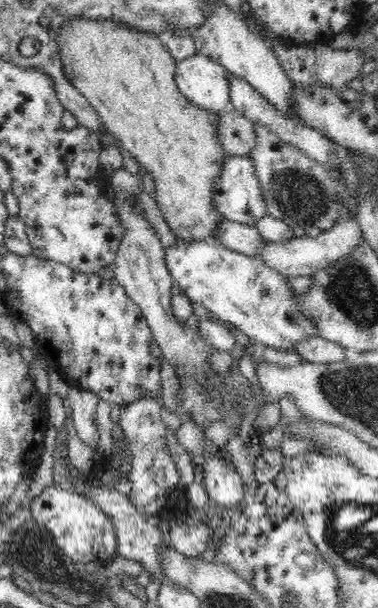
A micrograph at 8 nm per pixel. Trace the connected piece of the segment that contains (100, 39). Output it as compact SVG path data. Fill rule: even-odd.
M74 16L62 24L60 36L56 38L62 56L64 74L68 82L88 102L100 117L105 131L115 135L122 149L130 152L154 179L154 198L166 223L182 240L218 241L217 232L225 220L218 213L214 202L215 185L222 175L223 163L230 156L216 137L220 112L210 111L194 105L184 96L175 81L177 60L170 55L164 43L155 33L115 24L111 20L86 20Z

